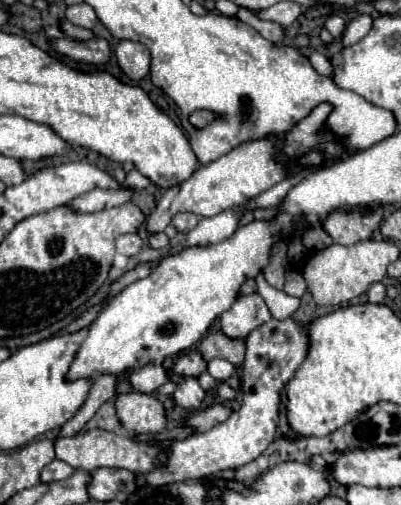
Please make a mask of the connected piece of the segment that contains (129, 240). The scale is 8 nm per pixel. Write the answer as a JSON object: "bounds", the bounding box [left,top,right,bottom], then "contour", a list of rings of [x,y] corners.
{"bounds":[117,234,143,256],"contour":[[[123,234],[117,238],[117,252],[119,254],[125,254],[125,256],[135,256],[141,252],[141,246],[143,246],[143,240],[139,234]]]}

